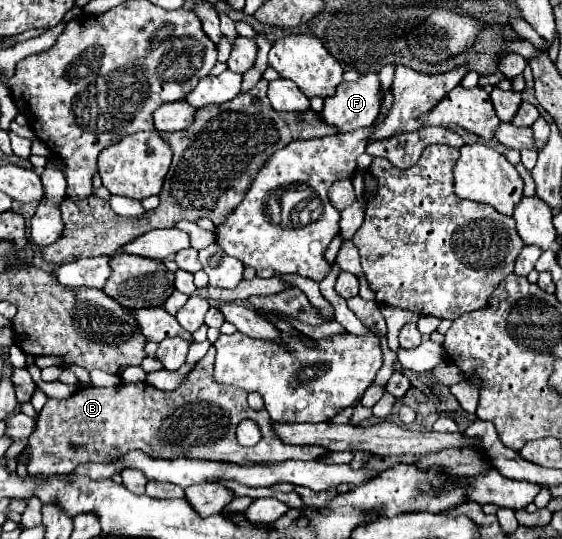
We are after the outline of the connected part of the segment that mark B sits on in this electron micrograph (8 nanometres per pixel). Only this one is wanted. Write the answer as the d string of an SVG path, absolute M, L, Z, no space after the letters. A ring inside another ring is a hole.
M214 348L208 350L208 354L190 370L190 374L182 380L182 384L174 392L164 392L158 388L152 388L144 382L136 384L118 384L112 388L94 388L86 386L80 388L74 396L68 400L48 400L44 408L40 410L40 426L32 432L28 438L28 446L24 452L18 454L16 462L24 464L30 476L52 476L58 474L54 468L76 468L80 462L102 462L110 460L114 456L120 456L128 450L142 450L154 458L204 458L204 460L226 460L234 464L254 464L254 462L282 462L282 460L316 460L326 452L322 446L294 446L294 444L282 444L274 432L274 422L270 420L266 410L252 410L246 402L246 392L240 388L226 388L214 382L212 378L212 366L214 366ZM244 418L254 420L258 426L262 438L256 446L244 448L236 440L236 426ZM52 452L64 454L62 466L54 462Z

